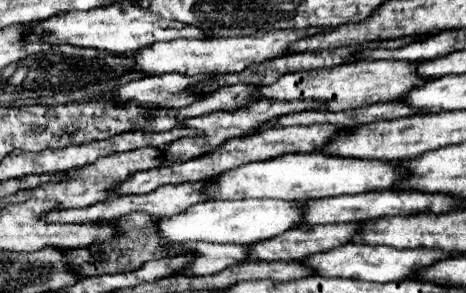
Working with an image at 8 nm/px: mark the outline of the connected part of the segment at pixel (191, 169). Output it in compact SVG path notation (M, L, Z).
M314 124L314 126L270 128L270 130L260 130L260 132L254 132L248 136L232 138L232 140L226 140L224 144L220 144L220 148L216 152L208 152L208 156L198 156L196 160L152 168L148 172L136 172L136 176L132 176L132 180L124 180L124 184L120 184L120 194L148 194L160 186L166 186L168 180L170 180L170 184L204 182L204 180L216 178L218 174L222 174L226 170L238 168L246 162L268 160L268 158L276 158L276 156L284 156L284 154L292 154L292 152L312 152L314 148L320 148L320 144L324 146L324 142L330 140L330 136L336 130L338 130L338 126L332 126L332 124Z

